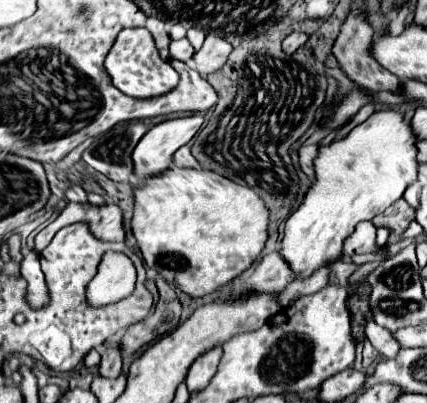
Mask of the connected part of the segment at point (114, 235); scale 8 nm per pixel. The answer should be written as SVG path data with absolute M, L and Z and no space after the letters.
M68 202L68 206L60 212L60 216L36 234L36 250L42 252L60 228L64 228L68 224L76 224L76 222L86 222L90 232L98 240L122 242L124 234L126 234L124 232L124 214L122 214L120 206L116 206L116 204L92 206L92 204Z

